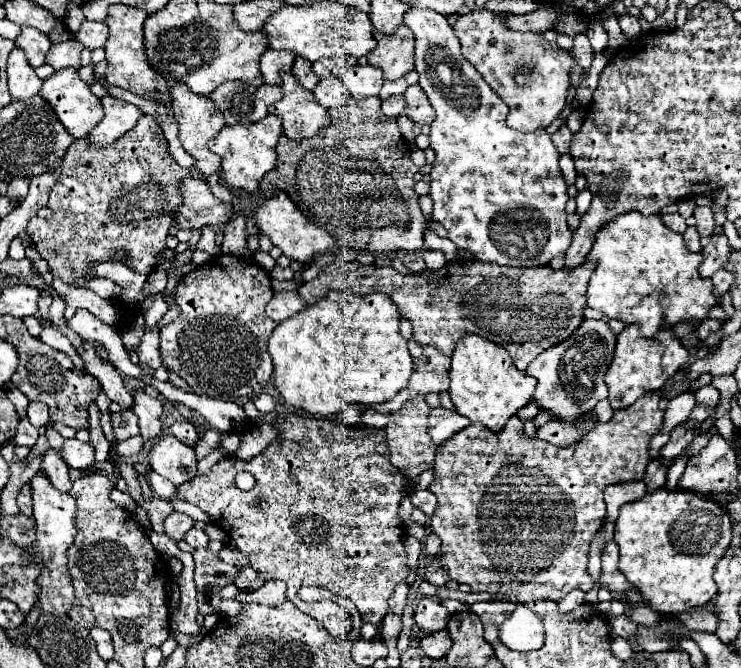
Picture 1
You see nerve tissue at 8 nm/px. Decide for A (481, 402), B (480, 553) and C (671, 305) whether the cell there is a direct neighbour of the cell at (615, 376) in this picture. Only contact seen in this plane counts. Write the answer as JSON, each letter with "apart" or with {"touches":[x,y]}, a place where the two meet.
{"A":"apart","B":{"touches":[635,400]},"C":{"touches":[649,337]}}

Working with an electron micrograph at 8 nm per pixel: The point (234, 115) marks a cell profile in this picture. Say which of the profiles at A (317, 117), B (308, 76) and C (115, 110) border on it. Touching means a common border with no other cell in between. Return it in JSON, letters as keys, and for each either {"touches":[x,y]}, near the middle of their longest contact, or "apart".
{"A":{"touches":[277,100]},"B":"apart","C":"apart"}

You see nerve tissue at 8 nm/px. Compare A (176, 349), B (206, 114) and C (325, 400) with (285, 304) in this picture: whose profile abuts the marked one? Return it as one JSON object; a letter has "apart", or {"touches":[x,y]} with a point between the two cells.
{"A":{"touches":[265,310]},"B":"apart","C":{"touches":[293,314]}}

